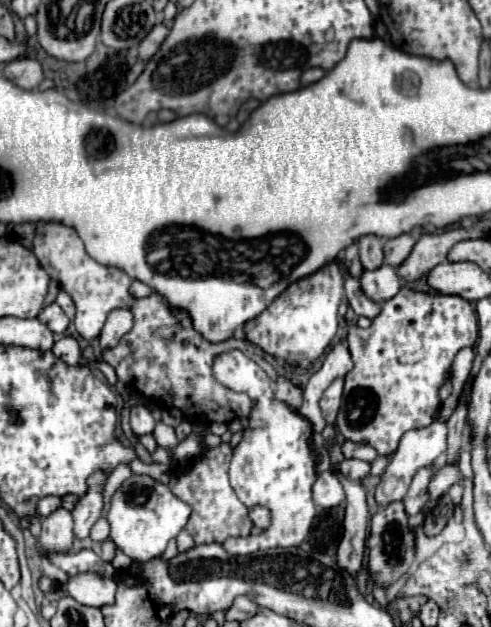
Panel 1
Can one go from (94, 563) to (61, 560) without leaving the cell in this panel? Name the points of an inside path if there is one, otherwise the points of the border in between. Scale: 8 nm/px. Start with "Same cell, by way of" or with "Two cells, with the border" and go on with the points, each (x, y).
Same cell, by way of (77, 559)

